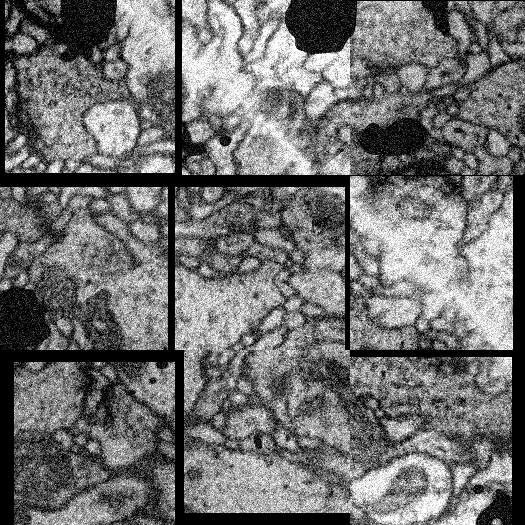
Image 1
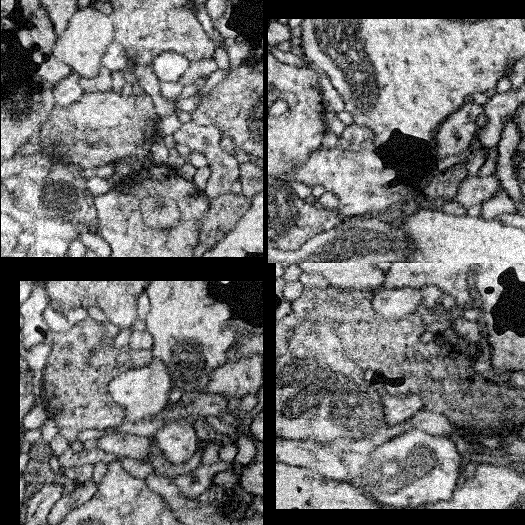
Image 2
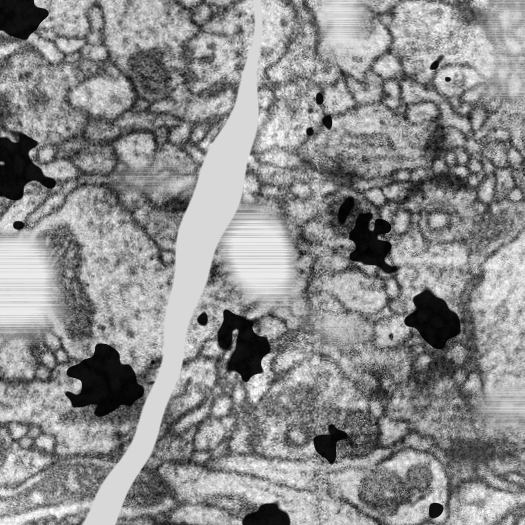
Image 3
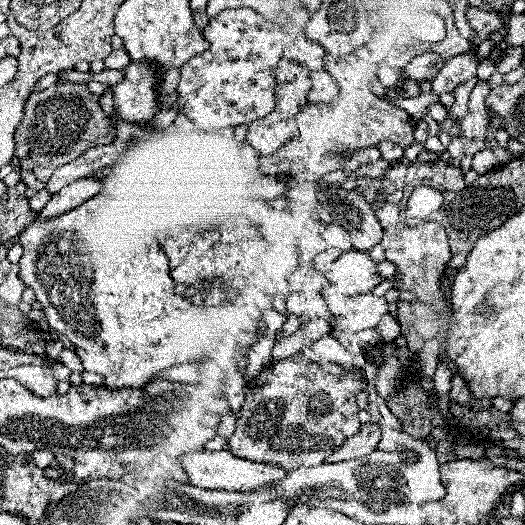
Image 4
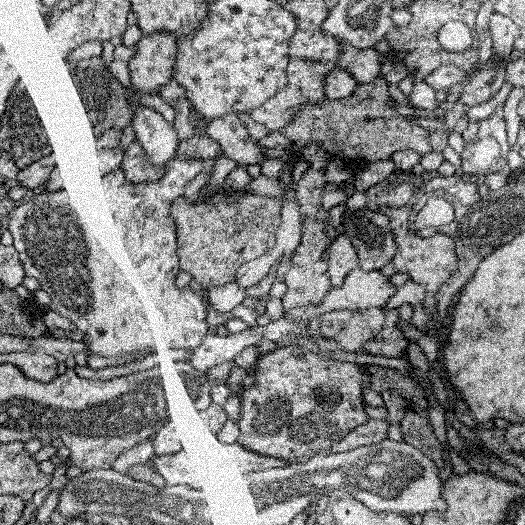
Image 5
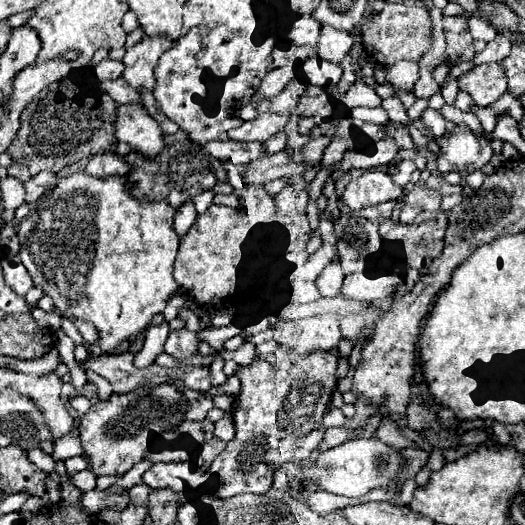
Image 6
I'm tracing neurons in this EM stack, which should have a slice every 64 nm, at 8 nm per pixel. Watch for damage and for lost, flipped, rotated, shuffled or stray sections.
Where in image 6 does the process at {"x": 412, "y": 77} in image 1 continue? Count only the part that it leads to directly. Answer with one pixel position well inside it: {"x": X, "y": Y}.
{"x": 404, "y": 75}

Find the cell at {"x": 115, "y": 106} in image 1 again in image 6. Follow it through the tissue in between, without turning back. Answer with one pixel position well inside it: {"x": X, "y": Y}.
{"x": 140, "y": 61}

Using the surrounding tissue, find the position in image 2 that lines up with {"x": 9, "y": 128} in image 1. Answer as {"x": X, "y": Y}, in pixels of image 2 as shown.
{"x": 33, "y": 399}

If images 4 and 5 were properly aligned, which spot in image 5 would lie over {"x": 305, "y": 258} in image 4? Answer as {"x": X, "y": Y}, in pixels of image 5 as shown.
{"x": 310, "y": 250}

